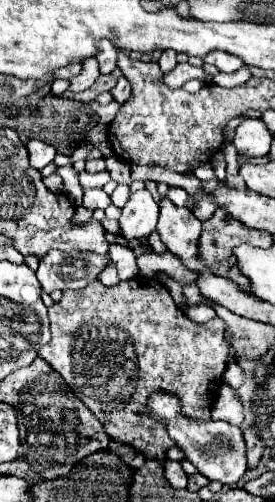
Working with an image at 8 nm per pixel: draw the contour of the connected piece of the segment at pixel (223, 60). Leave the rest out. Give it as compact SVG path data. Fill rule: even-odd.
M211 50L211 54L207 54L203 58L205 64L211 64L215 66L219 72L235 72L239 66L243 66L243 60L229 54L229 52L223 52L223 50Z

